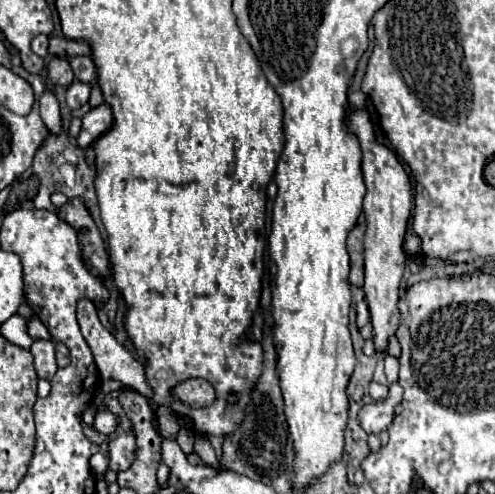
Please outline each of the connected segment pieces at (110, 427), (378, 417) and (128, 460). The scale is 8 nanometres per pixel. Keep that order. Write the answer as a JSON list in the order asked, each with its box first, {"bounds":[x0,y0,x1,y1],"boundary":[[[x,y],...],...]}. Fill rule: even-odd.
[{"bounds":[95,409,117,435],"boundary":[[[99,409],[99,413],[95,415],[95,429],[99,431],[99,433],[103,433],[103,435],[109,435],[109,433],[113,433],[115,431],[115,425],[117,425],[117,419],[113,417],[113,413],[111,411],[107,411],[107,409]]]},{"bounds":[359,382,403,433],"boundary":[[[398,382],[389,386],[389,397],[385,401],[377,401],[371,405],[365,405],[359,411],[359,423],[367,433],[379,433],[387,431],[387,427],[393,423],[395,417],[395,405],[401,403],[403,389]]]},{"bounds":[109,431,137,473],"boundary":[[[127,431],[121,433],[115,439],[109,439],[109,467],[111,471],[119,473],[129,469],[129,465],[135,461],[135,451],[137,451],[137,439],[135,439],[135,431]]]}]

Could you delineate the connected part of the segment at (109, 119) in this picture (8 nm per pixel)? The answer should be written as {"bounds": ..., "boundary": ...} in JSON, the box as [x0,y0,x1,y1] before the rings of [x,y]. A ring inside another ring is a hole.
{"bounds":[77,103,113,149],"boundary":[[[101,103],[93,109],[89,109],[83,119],[81,119],[81,133],[77,137],[77,145],[81,149],[85,149],[87,145],[91,145],[101,133],[105,133],[109,127],[113,125],[113,111],[109,109],[109,105]]]}

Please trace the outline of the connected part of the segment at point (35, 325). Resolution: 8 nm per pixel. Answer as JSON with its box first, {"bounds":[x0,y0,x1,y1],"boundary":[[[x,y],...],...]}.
{"bounds":[29,319,52,340],"boundary":[[[33,319],[33,321],[29,321],[29,335],[31,338],[43,339],[43,340],[52,340],[52,337],[48,331],[48,329],[39,321],[39,319]]]}

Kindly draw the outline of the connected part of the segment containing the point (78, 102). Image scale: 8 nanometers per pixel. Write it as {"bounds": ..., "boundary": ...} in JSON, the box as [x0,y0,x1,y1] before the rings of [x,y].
{"bounds":[67,81,91,109],"boundary":[[[73,81],[73,83],[67,87],[67,105],[69,105],[71,109],[83,107],[83,105],[89,101],[89,91],[91,91],[91,87],[89,87],[87,83]]]}

